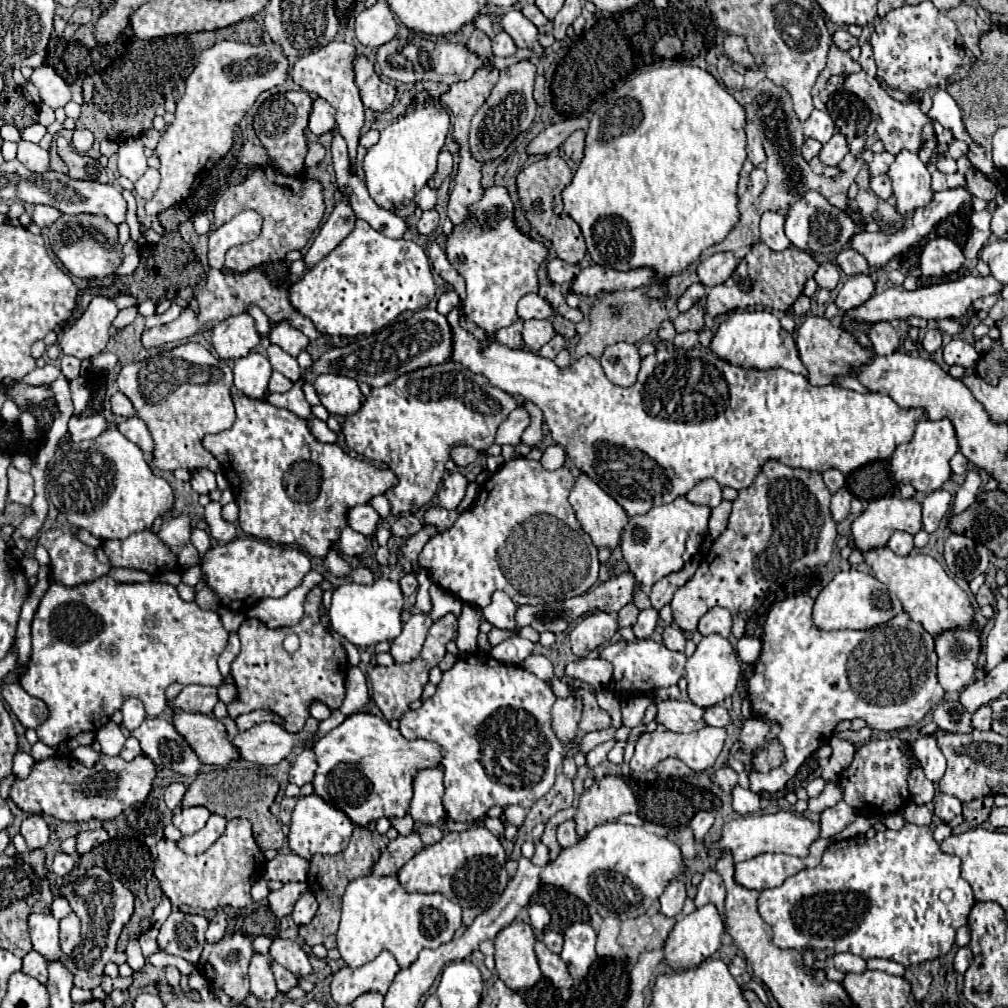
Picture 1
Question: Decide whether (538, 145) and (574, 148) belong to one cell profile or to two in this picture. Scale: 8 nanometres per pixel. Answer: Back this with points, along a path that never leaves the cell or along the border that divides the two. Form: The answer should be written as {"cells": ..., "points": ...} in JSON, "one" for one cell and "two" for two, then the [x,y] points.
{"cells":"two","points":[[562,148],[563,143],[568,139],[568,136],[570,136],[572,132],[581,129],[586,131]]}

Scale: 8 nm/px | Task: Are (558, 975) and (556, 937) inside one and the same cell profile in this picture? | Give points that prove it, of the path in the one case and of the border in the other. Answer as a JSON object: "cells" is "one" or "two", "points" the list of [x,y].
{"cells":"two","points":[[541,933],[542,942],[544,942],[544,944],[552,952],[554,952],[554,954],[560,955]]}

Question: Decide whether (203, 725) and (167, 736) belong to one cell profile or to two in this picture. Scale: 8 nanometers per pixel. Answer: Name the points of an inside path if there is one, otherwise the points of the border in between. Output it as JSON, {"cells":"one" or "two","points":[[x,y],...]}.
{"cells":"two","points":[[171,719],[174,723],[174,728],[190,743],[202,764]]}

